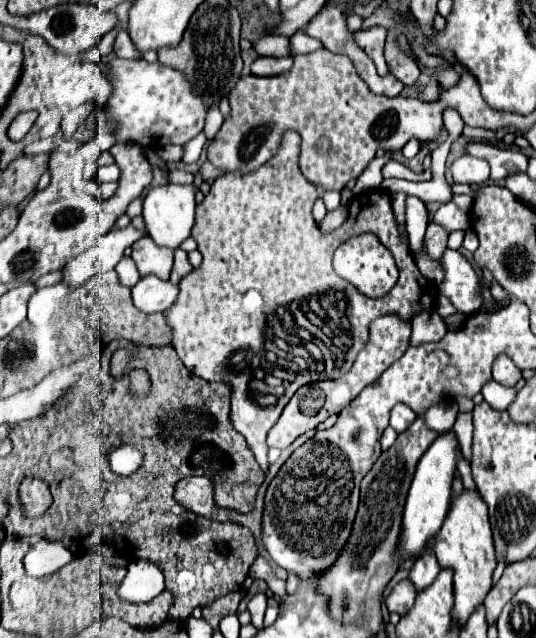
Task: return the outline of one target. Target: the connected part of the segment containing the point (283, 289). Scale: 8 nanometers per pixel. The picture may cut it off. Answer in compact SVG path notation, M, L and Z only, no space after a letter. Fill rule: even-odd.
M287 129L281 137L277 153L255 173L231 173L215 179L211 191L201 203L197 203L197 215L191 237L199 243L203 263L191 271L179 283L177 301L163 311L167 325L173 333L173 347L185 367L207 381L221 381L231 387L231 413L233 427L247 439L257 463L267 471L267 443L265 435L281 415L289 397L307 383L321 379L339 379L355 363L355 357L369 339L369 325L383 315L397 315L403 321L411 321L423 311L421 285L417 281L419 269L409 249L409 237L401 233L391 195L385 191L373 191L361 197L353 197L349 203L347 221L331 231L321 233L311 215L311 207L317 201L317 187L309 183L299 169L301 137ZM359 233L377 233L385 247L393 253L399 267L399 281L395 287L379 299L369 299L359 293L349 281L333 271L333 251L337 245Z

